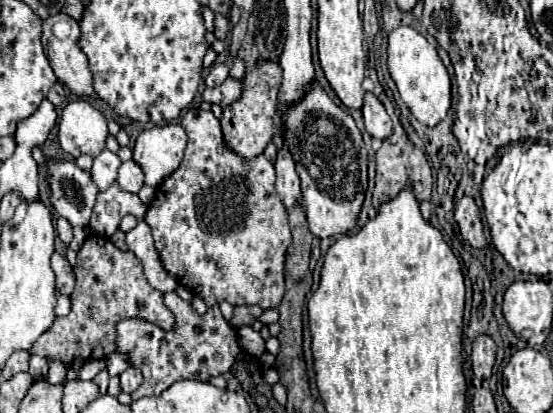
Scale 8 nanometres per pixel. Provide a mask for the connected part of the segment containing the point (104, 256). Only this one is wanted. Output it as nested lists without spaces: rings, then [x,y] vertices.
[[[89,235],[77,253],[73,267],[77,283],[71,293],[71,313],[57,317],[33,345],[31,353],[57,359],[71,369],[73,361],[105,359],[115,351],[115,323],[117,319],[139,317],[159,325],[163,331],[175,329],[175,317],[163,303],[163,293],[153,289],[145,275],[143,265],[133,253],[117,249],[109,239]]]

